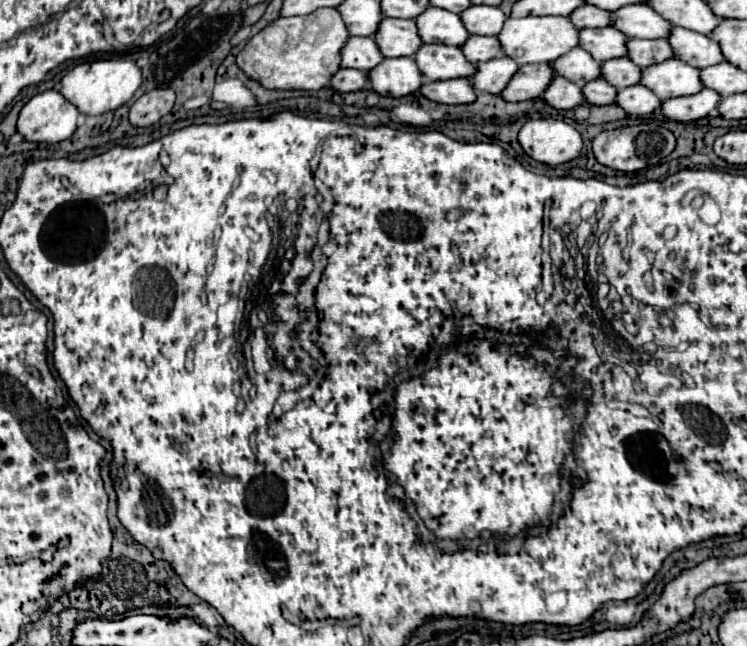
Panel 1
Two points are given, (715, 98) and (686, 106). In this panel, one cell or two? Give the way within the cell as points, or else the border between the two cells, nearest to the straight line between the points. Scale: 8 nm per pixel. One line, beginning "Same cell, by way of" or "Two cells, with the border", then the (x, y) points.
Same cell, by way of (685, 103)

